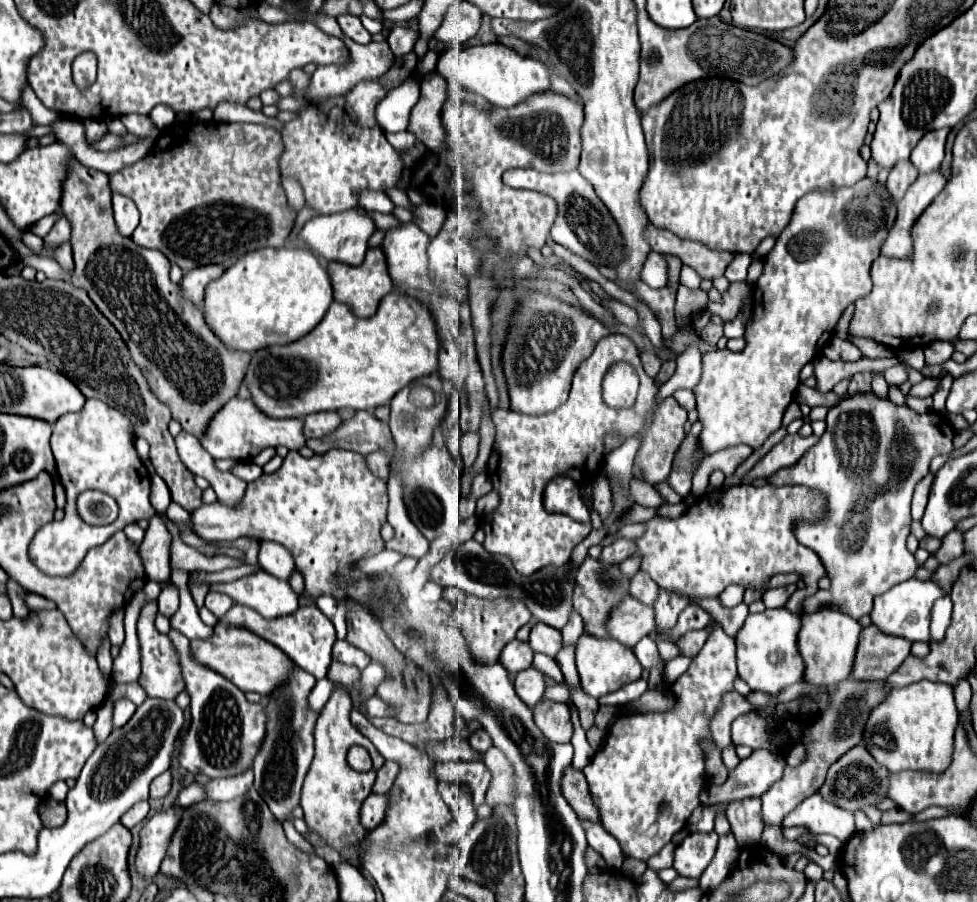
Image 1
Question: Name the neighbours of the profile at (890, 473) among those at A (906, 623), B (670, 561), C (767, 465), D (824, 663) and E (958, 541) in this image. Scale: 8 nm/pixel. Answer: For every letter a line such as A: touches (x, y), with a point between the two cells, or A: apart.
A: touches (886, 590)
B: touches (806, 487)
C: touches (797, 461)
D: touches (834, 609)
E: apart

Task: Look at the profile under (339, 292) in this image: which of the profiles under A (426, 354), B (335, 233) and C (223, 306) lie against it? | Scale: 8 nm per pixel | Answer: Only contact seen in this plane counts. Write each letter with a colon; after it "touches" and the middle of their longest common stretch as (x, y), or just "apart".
A: touches (359, 315)
B: touches (348, 263)
C: touches (330, 283)

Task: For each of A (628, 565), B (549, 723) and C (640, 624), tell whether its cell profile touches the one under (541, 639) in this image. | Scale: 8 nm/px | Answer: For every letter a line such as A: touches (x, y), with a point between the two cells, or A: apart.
A: apart
B: apart
C: apart

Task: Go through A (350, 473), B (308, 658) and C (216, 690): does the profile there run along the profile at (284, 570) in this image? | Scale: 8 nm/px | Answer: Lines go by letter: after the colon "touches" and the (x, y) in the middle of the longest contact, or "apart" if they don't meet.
A: touches (282, 547)
B: apart
C: apart

